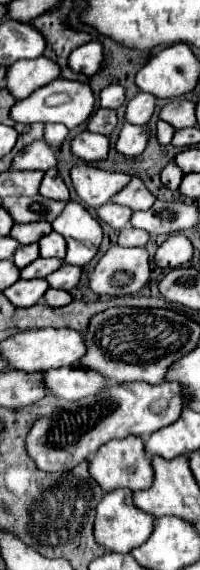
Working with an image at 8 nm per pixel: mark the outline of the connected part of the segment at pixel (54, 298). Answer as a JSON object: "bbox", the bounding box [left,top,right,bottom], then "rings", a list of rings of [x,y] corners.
{"bbox":[45,289,73,307],"rings":[[[47,289],[45,301],[51,307],[63,307],[63,305],[69,305],[73,301],[73,297],[67,291],[61,291],[61,289]]]}

